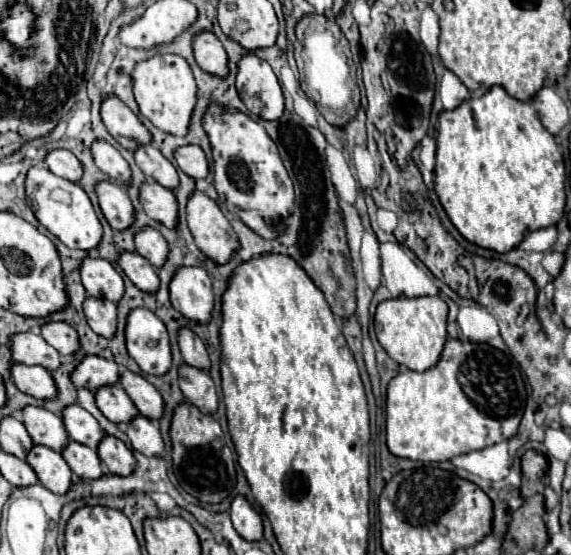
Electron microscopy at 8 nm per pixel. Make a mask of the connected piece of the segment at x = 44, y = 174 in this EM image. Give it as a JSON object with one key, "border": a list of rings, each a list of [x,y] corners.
{"border":[[[36,165],[28,171],[26,177],[26,199],[32,207],[36,219],[56,235],[70,249],[96,249],[102,241],[102,225],[100,219],[86,195],[86,191],[78,183],[70,183],[58,175],[54,175],[46,165]]]}

